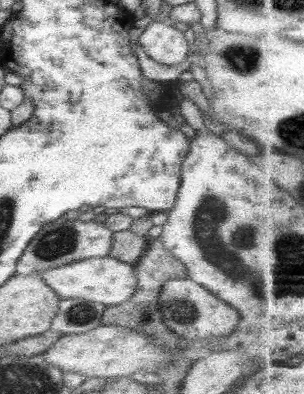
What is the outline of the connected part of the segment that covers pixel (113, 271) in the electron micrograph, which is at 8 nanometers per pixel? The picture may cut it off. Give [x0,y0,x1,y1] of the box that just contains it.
[35,255,136,307]

